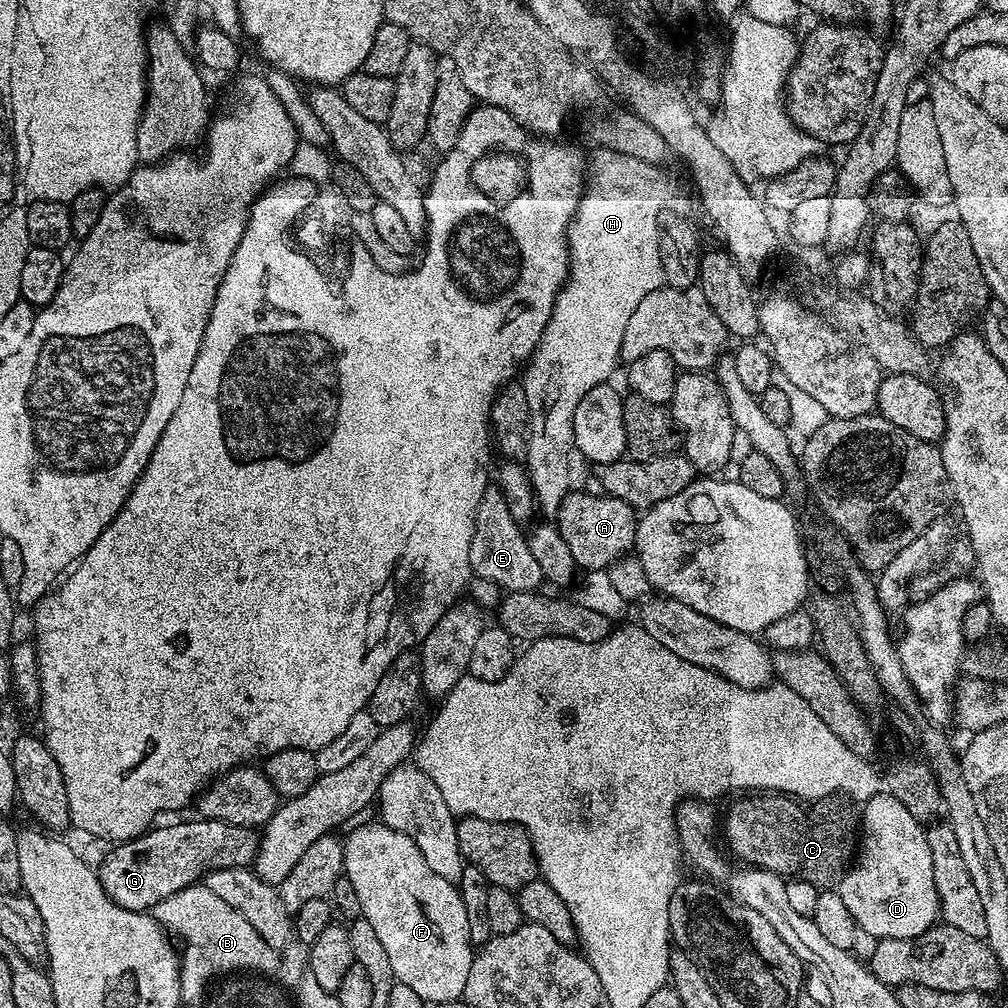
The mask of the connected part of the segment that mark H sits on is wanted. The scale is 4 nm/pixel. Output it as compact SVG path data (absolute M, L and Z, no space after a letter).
M606 147L597 151L587 161L584 192L568 224L568 279L556 295L542 338L523 369L522 383L528 403L526 467L532 483L532 499L544 518L555 517L562 498L566 498L573 487L572 464L568 459L574 456L574 410L578 410L578 402L582 402L594 386L613 379L612 371L620 360L620 347L630 314L634 314L638 302L642 302L646 294L664 284L658 243L660 211L668 196L664 170Z

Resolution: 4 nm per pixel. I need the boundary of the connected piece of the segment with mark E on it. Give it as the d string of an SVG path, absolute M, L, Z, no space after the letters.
M499 487L485 488L474 518L474 538L470 538L470 566L475 579L494 583L508 592L531 592L545 583L534 554L530 554L525 531L520 528L521 521L510 514L510 506Z

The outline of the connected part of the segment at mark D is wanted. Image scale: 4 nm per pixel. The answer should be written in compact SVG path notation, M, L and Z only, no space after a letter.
M877 794L870 797L869 800L863 801L862 811L868 816L868 844L864 844L864 857L860 859L860 868L856 868L856 872L852 872L852 876L848 876L848 880L844 880L844 888L839 892L842 902L846 902L850 914L854 914L857 929L861 933L869 932L872 938L885 940L886 938L914 938L920 936L927 928L931 928L933 924L937 923L940 914L938 890L934 890L934 862L930 858L930 846L928 845L928 833L925 825L916 820L914 814L910 814L910 810L906 810L906 806L902 806L902 802L898 802L898 798L887 794Z

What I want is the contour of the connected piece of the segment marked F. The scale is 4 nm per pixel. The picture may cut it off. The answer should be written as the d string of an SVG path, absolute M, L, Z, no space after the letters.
M382 823L364 824L361 828L354 829L349 836L345 835L343 842L344 876L350 880L355 893L358 894L363 919L368 920L370 926L374 926L374 931L378 933L378 939L382 942L382 947L386 949L386 955L390 958L390 970L394 970L396 982L403 984L403 986L410 986L410 989L414 990L428 1006L439 1006L442 1002L461 999L463 991L466 989L466 978L469 977L470 973L474 945L470 938L470 926L466 922L466 906L462 906L459 887L453 881L434 874L434 870L430 870L430 866L426 866L426 858L422 858L422 850L418 850L418 846L414 846L414 842L405 832L388 828Z

